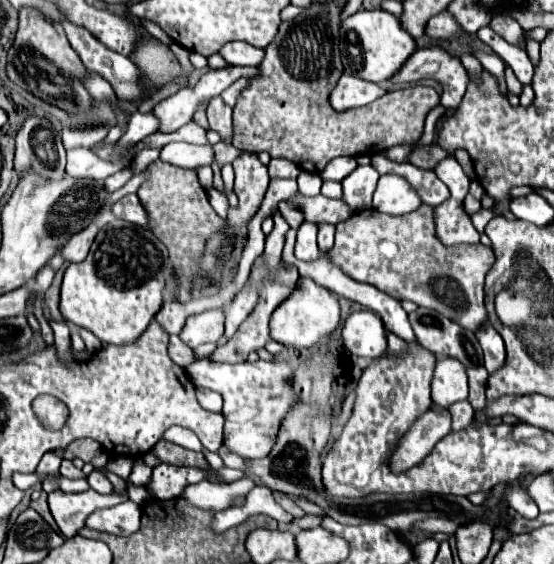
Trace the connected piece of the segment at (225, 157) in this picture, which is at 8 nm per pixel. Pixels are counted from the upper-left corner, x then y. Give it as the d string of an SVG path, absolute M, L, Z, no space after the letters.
M220 141L213 146L214 155L220 168L227 163L231 163L240 156L241 150L236 149L233 145L226 146Z

